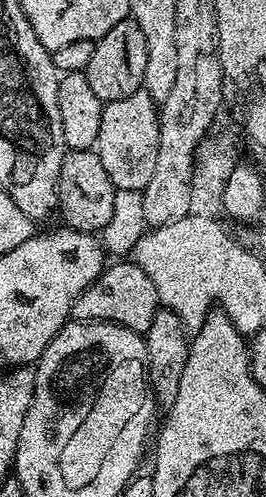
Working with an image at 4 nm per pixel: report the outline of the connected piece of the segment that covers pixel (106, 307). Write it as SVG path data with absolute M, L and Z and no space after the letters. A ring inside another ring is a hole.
M113 262L101 273L101 277L73 303L72 319L82 320L106 320L108 324L118 324L124 328L133 328L144 334L151 326L151 318L155 318L159 301L155 286L144 270L136 262Z

